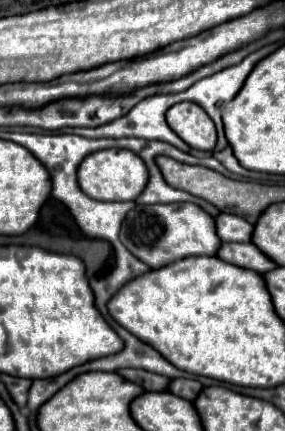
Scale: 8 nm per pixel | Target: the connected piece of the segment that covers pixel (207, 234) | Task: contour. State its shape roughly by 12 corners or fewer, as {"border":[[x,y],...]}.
{"border":[[194,203],[136,205],[120,241],[150,269],[216,255]]}

